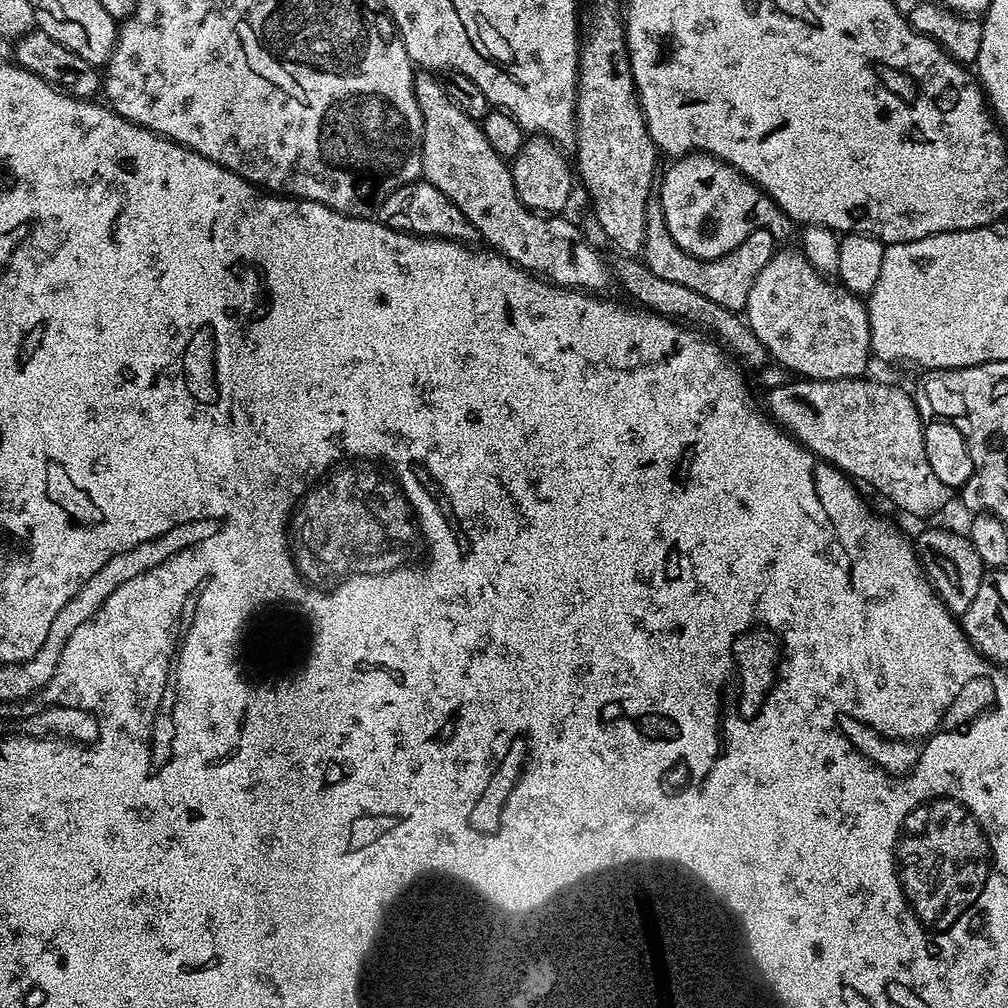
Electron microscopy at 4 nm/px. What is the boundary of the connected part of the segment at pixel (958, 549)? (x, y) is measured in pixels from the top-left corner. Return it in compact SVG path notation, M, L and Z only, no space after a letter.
M928 528L914 540L914 547L920 567L924 569L924 575L940 601L953 614L963 614L978 595L978 586L986 571L982 558L974 550L968 536L963 531L951 532L948 528Z

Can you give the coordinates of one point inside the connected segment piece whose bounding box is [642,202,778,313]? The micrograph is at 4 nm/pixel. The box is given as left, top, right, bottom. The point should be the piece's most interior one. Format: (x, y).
(727, 280)

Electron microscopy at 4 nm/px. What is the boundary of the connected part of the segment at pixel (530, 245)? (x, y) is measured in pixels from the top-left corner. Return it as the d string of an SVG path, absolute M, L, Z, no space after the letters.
M424 70L416 76L416 97L418 98L418 106L422 110L422 118L424 119L424 137L422 138L422 162L424 163L423 179L429 180L434 186L438 186L438 190L442 190L442 194L446 194L446 198L450 198L454 202L454 206L458 206L458 210L462 210L462 214L466 214L469 224L476 227L476 235L481 241L485 240L487 247L493 252L499 252L510 263L517 264L519 268L526 269L534 276L539 276L553 284L557 284L559 288L574 288L577 290L587 290L593 294L600 294L604 287L610 282L610 264L600 257L600 252L596 248L592 248L590 241L584 237L584 232L572 220L567 220L564 214L541 214L533 212L527 208L518 198L518 190L514 190L514 178L509 161L506 161L496 153L494 146L490 146L490 142L486 142L486 134L483 127L477 121L471 120L466 114L462 114L462 110L458 110L458 106L454 106L454 102L446 94L443 83L439 79L436 80L431 71Z

